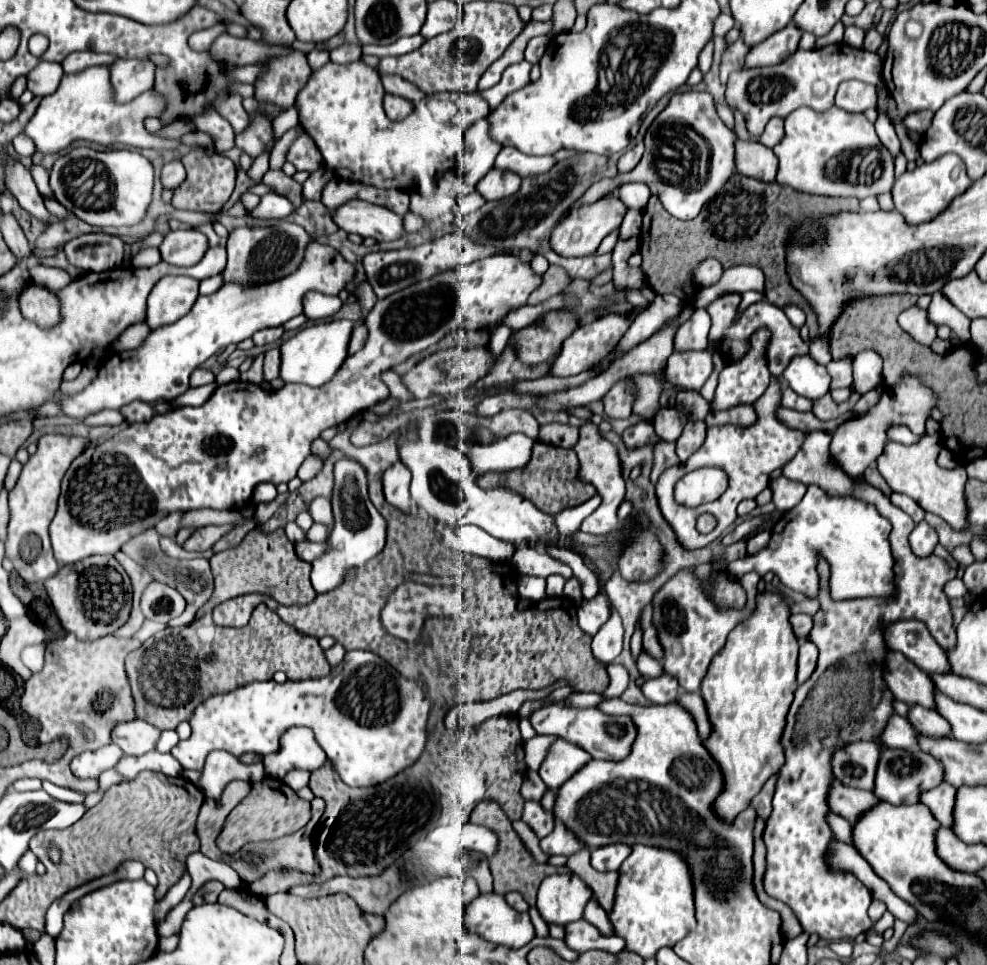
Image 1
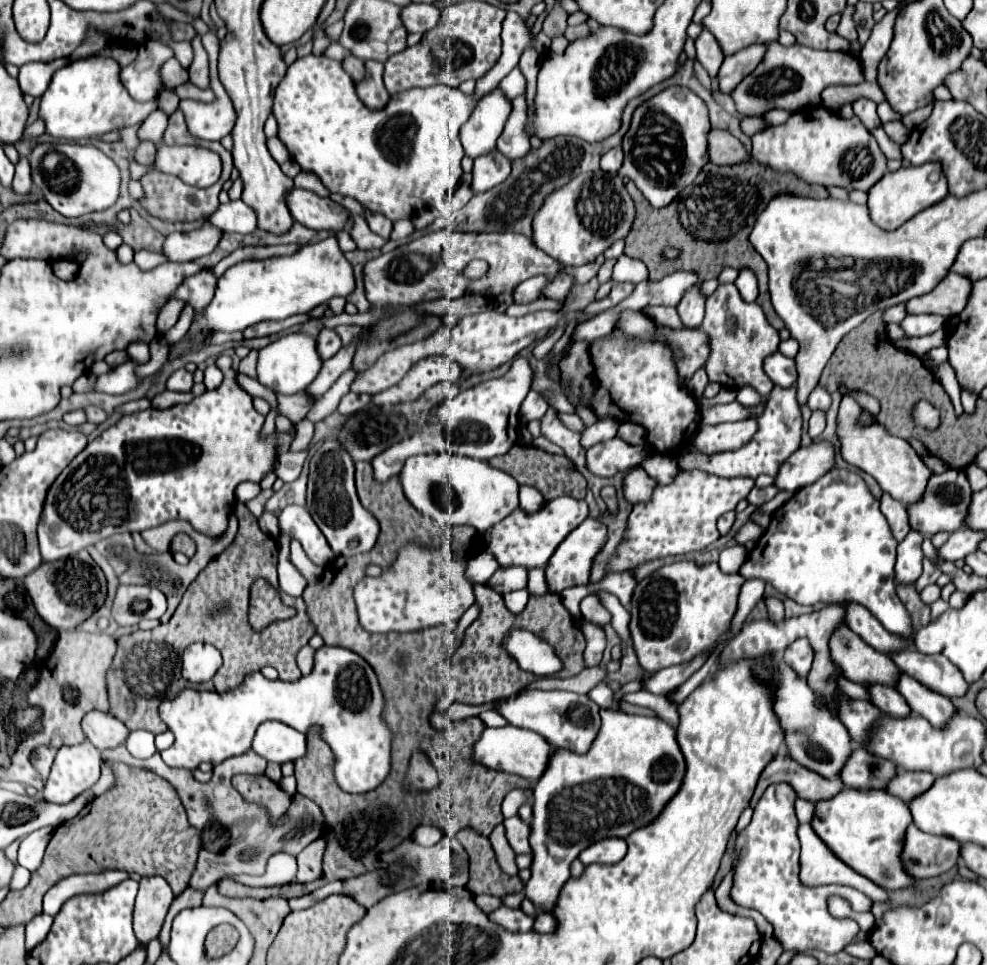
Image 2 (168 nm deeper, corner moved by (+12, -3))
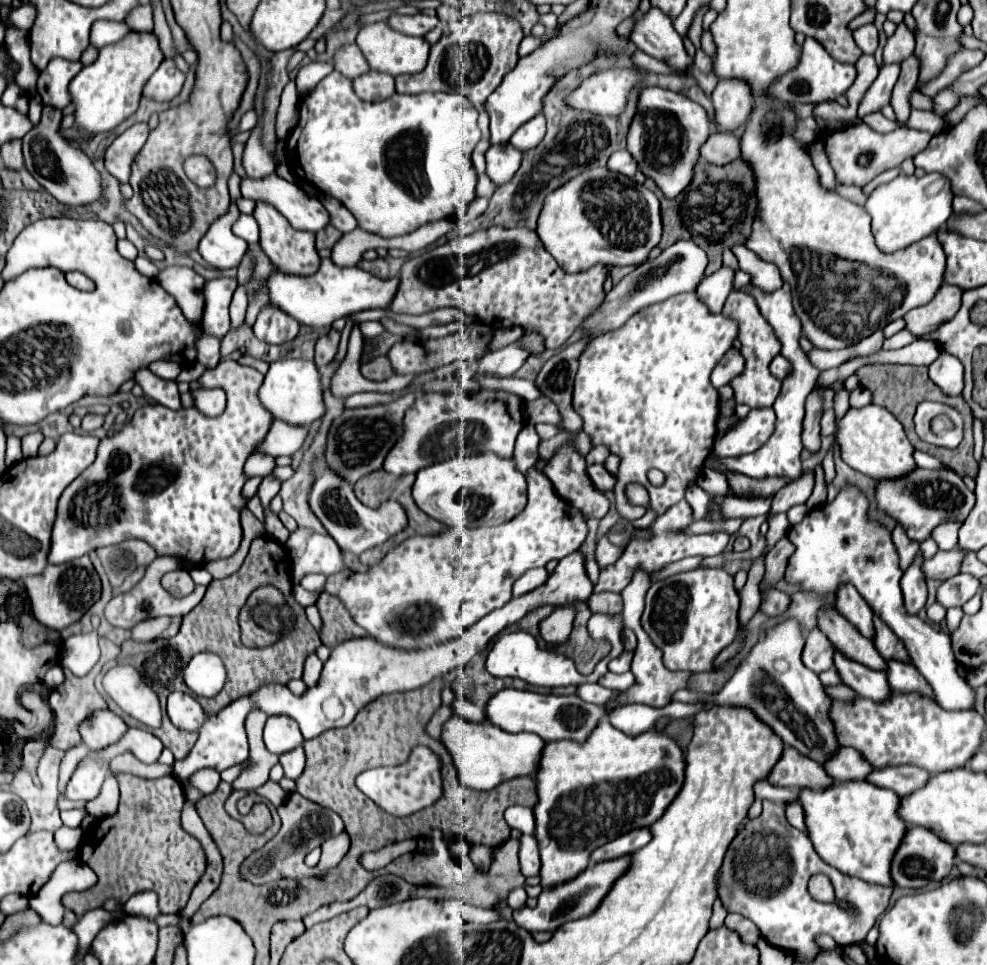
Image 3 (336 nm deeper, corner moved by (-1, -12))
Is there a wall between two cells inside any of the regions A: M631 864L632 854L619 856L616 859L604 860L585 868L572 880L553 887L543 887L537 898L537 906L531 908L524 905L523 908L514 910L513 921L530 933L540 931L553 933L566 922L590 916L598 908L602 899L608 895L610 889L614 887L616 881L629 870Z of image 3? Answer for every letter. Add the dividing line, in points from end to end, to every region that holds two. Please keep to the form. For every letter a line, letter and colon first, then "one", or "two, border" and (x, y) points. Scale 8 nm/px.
A: one

